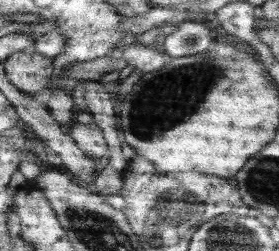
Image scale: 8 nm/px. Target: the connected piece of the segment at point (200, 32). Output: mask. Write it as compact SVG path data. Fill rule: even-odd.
M184 21L179 23L173 32L165 35L165 43L163 43L165 51L163 51L163 54L171 59L205 51L207 45L211 43L209 29L205 29L205 23L209 23L209 21Z

